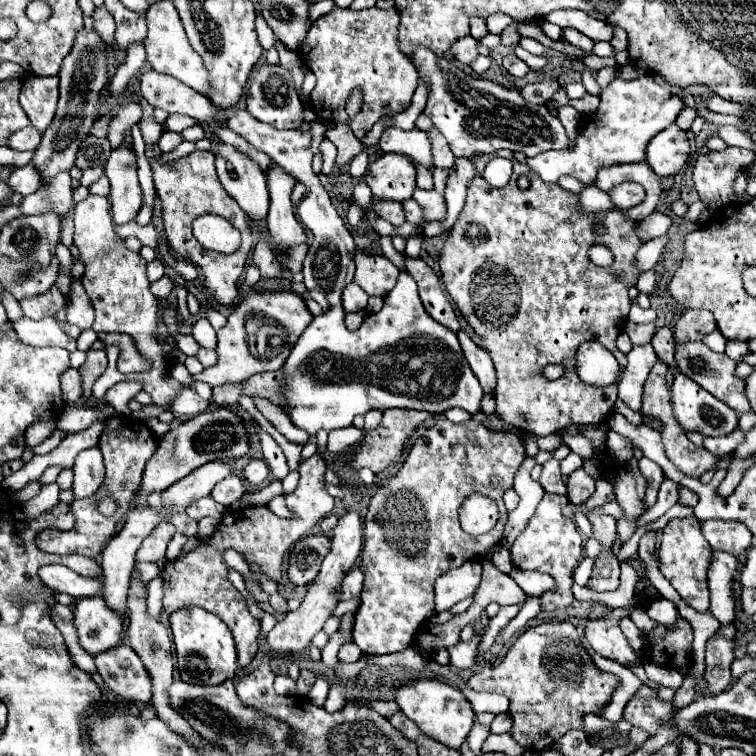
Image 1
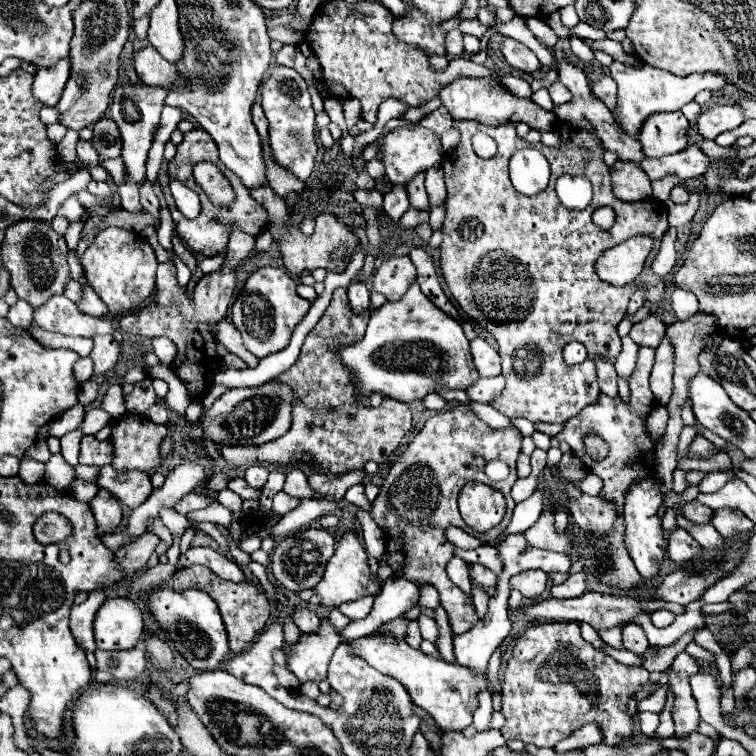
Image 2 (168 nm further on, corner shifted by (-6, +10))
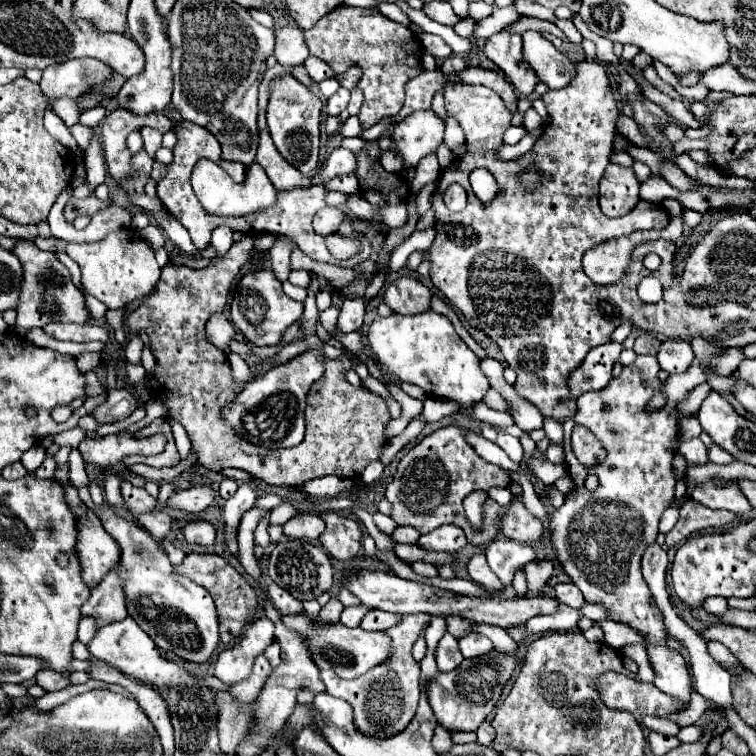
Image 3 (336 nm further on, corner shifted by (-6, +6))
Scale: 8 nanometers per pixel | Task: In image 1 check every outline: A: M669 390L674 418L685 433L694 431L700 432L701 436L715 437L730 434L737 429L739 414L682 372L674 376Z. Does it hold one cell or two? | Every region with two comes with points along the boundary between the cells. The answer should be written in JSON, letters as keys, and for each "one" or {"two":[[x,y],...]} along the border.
{"A":"one"}

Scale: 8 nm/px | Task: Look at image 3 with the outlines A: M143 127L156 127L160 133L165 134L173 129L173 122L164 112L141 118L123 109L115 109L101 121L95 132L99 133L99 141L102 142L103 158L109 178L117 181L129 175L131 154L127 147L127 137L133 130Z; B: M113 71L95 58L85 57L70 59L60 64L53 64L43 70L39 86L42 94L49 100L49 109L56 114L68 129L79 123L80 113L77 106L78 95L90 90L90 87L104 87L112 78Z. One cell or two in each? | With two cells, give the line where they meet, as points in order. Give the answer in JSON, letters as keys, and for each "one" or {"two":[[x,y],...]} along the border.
{"A":"one","B":{"two":[[76,99],[61,97],[49,101]]}}

